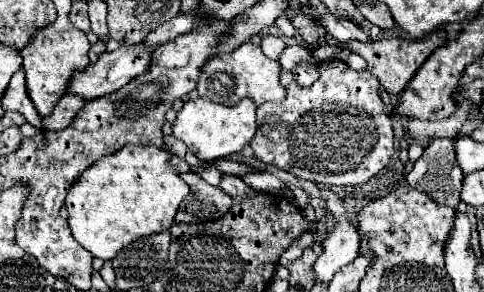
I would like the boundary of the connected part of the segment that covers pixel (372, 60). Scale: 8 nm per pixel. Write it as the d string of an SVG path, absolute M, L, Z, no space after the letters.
M434 32L432 36L428 38L422 38L422 40L402 40L402 38L388 38L388 40L378 40L378 42L358 42L358 40L352 40L352 42L328 45L317 47L313 52L313 57L317 60L331 59L336 56L343 48L348 47L352 52L360 54L366 62L368 62L368 72L374 74L382 88L388 92L388 94L394 94L398 96L406 84L412 80L412 76L416 74L416 70L426 62L426 58L446 42L446 34L444 32Z

